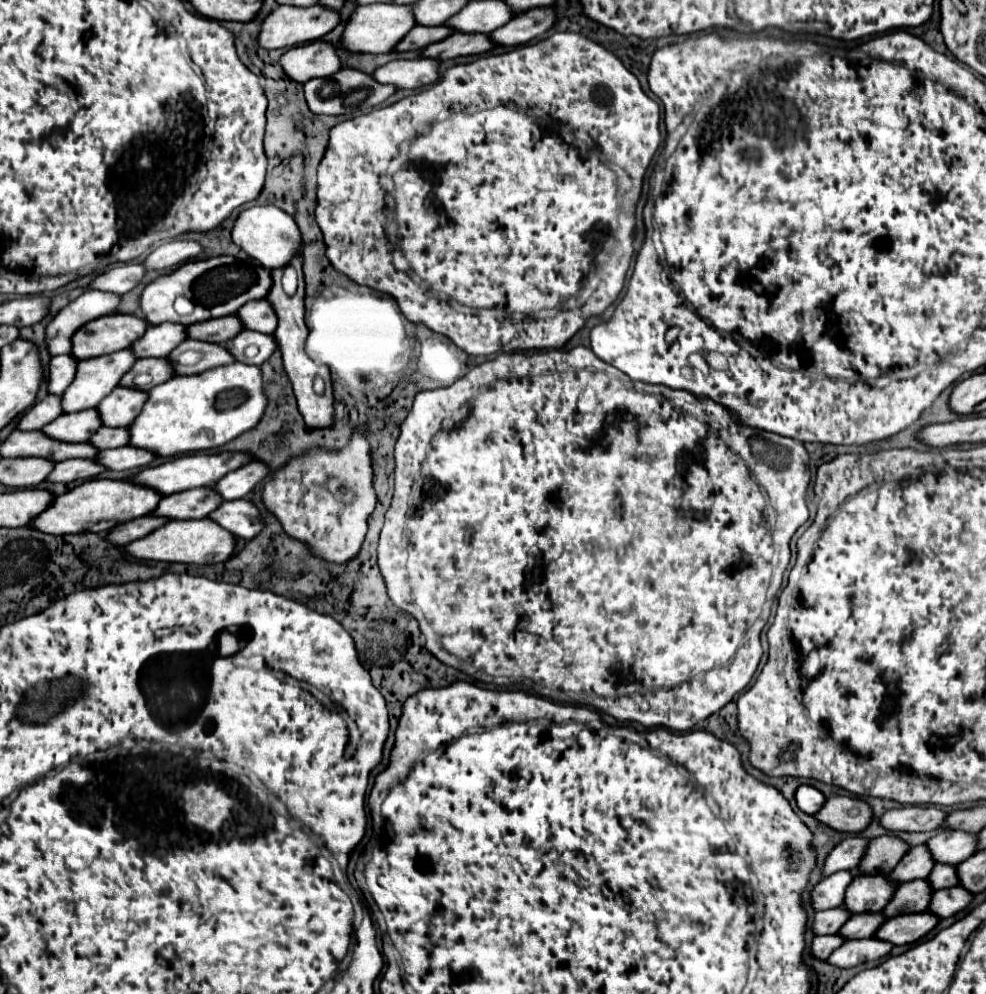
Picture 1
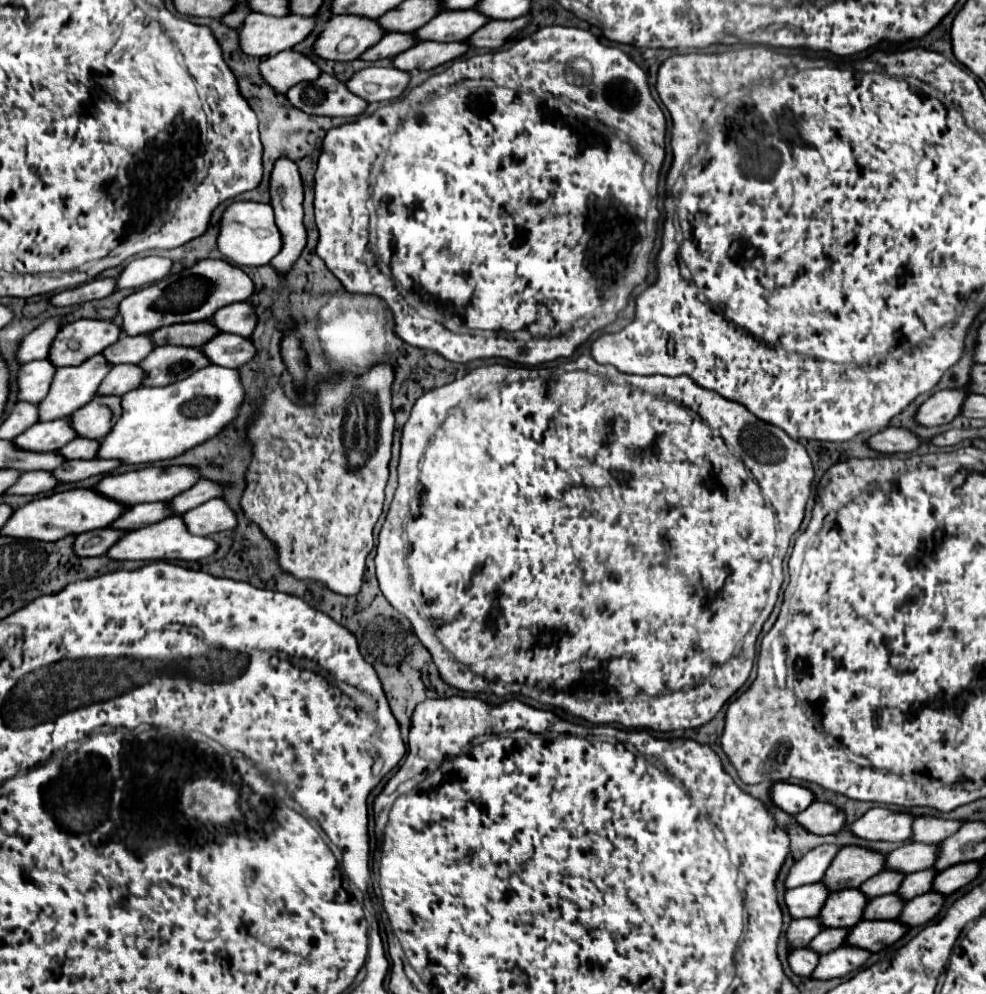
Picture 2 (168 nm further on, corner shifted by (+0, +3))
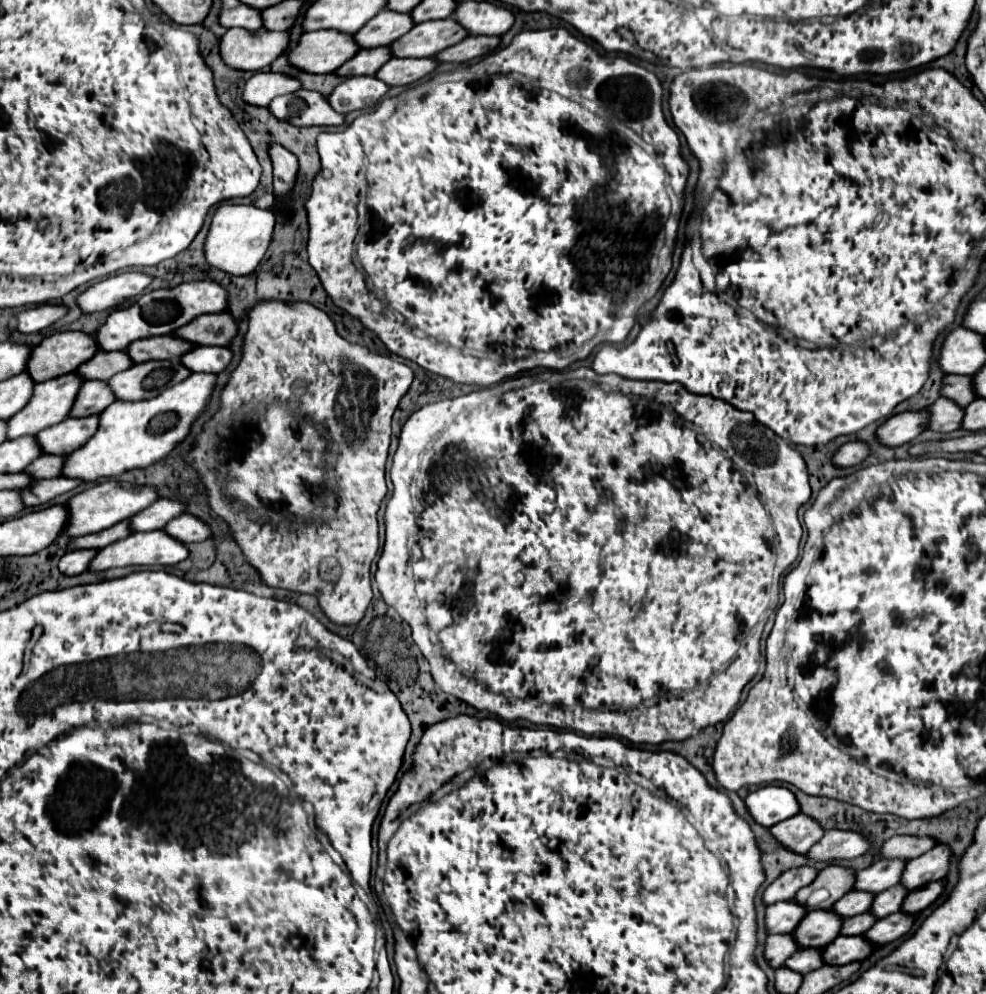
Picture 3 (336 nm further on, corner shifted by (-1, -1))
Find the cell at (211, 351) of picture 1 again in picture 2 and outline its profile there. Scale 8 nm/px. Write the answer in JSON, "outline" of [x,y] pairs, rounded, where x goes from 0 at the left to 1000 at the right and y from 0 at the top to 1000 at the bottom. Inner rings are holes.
{"outline":[[[165,347],[157,349],[141,367],[147,371],[147,389],[167,389],[212,367],[212,361],[196,349]]]}

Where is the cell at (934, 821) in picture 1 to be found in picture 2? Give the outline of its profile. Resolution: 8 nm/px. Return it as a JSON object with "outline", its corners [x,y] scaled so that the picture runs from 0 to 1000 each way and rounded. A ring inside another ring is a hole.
{"outline":[[[885,812],[861,830],[861,838],[879,846],[920,846],[926,822],[898,812]]]}

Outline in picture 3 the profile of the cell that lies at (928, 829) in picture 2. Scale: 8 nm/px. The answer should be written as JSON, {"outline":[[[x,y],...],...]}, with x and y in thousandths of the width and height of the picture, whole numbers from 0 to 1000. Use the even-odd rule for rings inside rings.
{"outline":[[[911,840],[911,842],[901,844],[895,850],[895,860],[892,862],[899,862],[899,864],[905,864],[905,862],[911,862],[911,864],[927,864],[927,862],[939,858],[941,854],[945,854],[947,850],[949,850],[947,848],[947,842]]]}

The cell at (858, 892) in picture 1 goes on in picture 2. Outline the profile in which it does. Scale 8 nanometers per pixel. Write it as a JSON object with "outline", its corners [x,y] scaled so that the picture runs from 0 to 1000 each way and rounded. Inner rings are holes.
{"outline":[[[855,894],[843,898],[831,916],[835,933],[865,933],[875,923],[879,902],[871,894]]]}

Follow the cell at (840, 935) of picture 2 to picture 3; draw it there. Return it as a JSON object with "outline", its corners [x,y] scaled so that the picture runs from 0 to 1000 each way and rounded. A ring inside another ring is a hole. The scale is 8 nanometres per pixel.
{"outline":[[[826,953],[826,955],[809,955],[809,959],[805,959],[805,963],[801,963],[797,969],[797,973],[803,973],[805,977],[817,981],[830,973],[836,971],[836,963],[834,963],[834,955]]]}

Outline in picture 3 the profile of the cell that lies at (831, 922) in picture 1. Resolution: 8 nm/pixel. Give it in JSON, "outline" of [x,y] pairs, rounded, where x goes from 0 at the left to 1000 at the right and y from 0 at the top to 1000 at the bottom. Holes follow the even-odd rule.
{"outline":[[[795,939],[795,941],[781,941],[777,947],[777,965],[779,969],[787,975],[791,971],[795,971],[795,967],[799,963],[803,963],[807,957],[811,955],[807,943],[803,939]]]}

